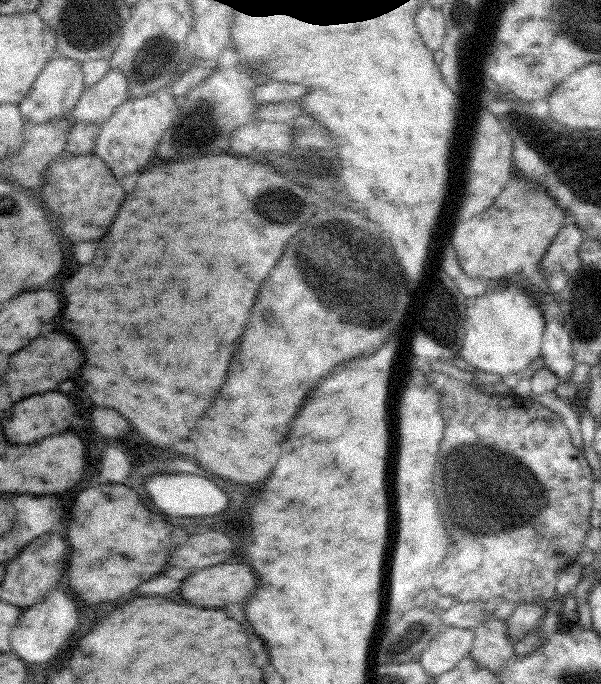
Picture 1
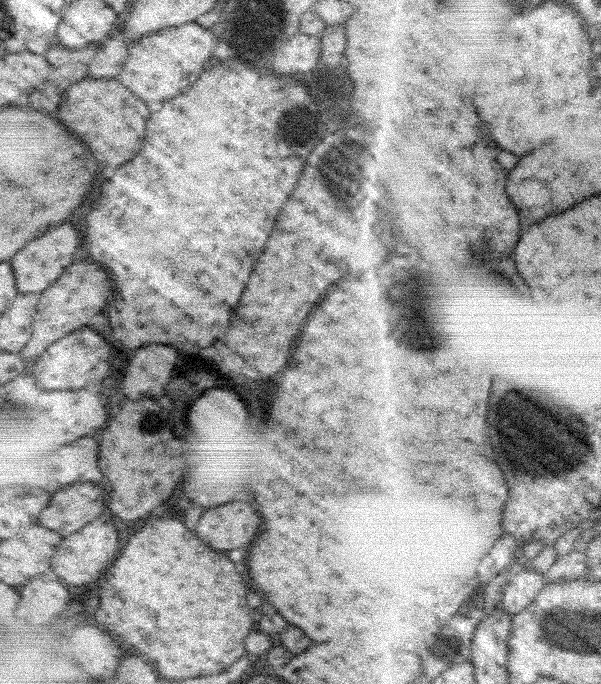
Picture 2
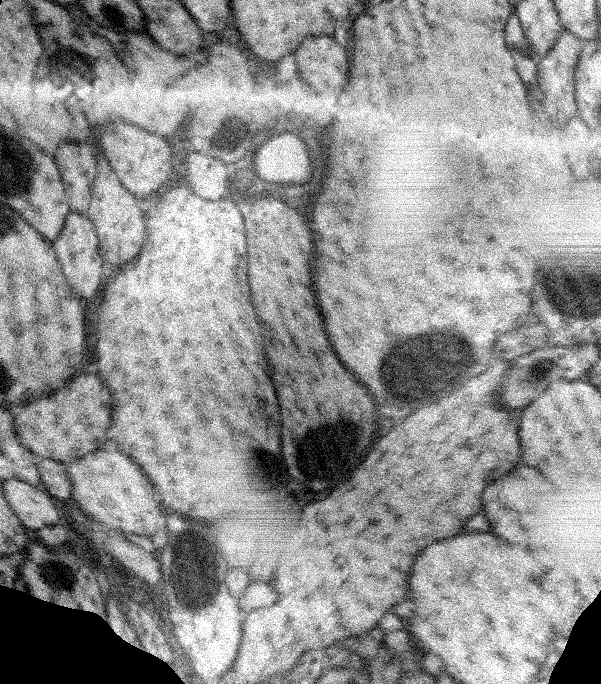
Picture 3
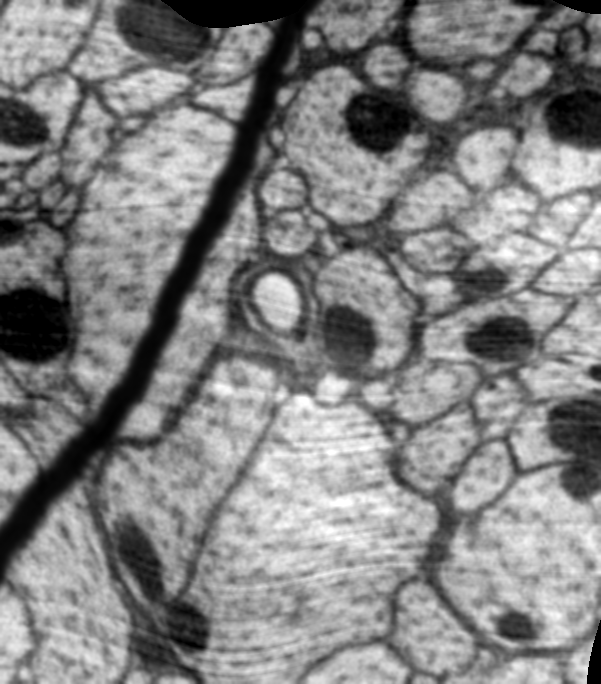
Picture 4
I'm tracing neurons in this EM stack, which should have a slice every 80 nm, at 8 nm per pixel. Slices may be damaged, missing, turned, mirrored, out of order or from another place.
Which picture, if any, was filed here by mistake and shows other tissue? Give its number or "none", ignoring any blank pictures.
none

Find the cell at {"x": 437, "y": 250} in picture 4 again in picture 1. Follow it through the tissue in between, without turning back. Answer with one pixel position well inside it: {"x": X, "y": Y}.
{"x": 30, "y": 576}

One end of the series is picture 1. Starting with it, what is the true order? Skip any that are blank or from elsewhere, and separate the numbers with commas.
1, 2, 3, 4

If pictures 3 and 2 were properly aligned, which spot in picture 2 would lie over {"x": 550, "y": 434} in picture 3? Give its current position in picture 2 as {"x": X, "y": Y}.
{"x": 552, "y": 254}

